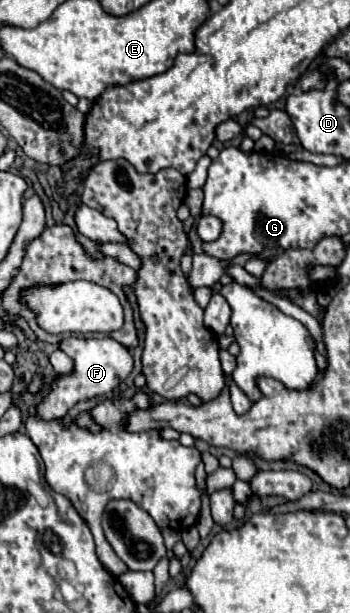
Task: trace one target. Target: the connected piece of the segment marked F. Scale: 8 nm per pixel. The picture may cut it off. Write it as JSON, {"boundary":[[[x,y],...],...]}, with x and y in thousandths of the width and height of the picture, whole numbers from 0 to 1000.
{"boundary":[[[197,550],[197,553],[174,556],[169,566],[174,566],[174,573],[191,573],[191,579],[214,589],[214,595],[209,595],[203,608],[169,612],[169,615],[157,615],[146,622],[134,644],[106,661],[100,677],[111,677],[111,684],[134,684],[134,687],[169,684],[197,667],[209,667],[220,657],[317,641],[380,605],[374,576],[317,550],[289,550],[289,553],[277,553],[277,550],[254,550],[254,553],[243,553],[243,550]]]}

